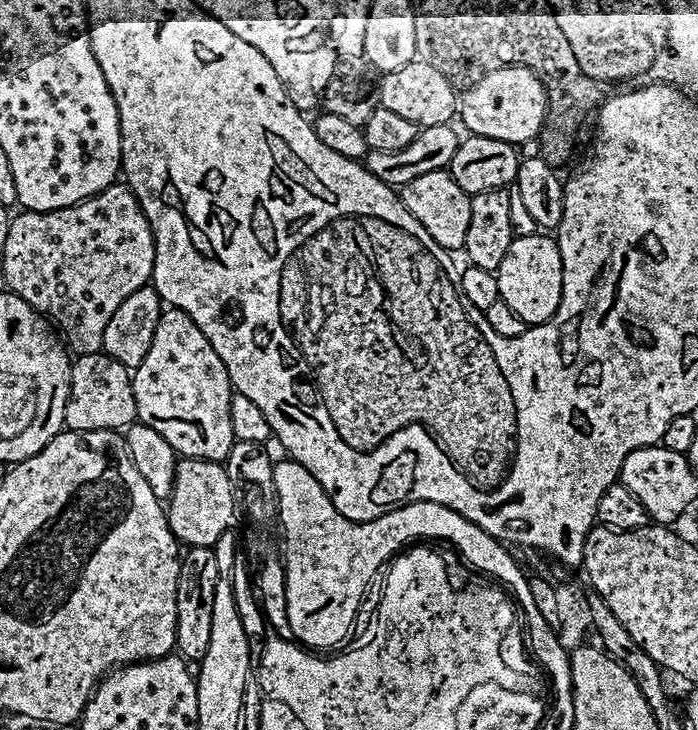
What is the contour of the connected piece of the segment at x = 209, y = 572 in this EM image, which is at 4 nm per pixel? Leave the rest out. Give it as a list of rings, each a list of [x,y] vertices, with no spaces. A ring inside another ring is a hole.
[[[189,547],[183,553],[176,583],[175,651],[189,662],[203,660],[206,650],[210,650],[210,630],[214,630],[214,598],[219,577],[215,547]]]

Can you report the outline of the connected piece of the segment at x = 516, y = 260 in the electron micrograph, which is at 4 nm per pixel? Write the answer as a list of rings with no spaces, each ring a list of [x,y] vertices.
[[[548,234],[516,236],[502,266],[496,272],[500,298],[524,320],[525,325],[541,324],[556,313],[560,305],[562,290],[562,254],[555,239]]]

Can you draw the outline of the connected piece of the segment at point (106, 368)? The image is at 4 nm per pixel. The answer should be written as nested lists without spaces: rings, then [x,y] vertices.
[[[102,350],[94,354],[76,356],[72,365],[70,394],[64,411],[64,428],[70,432],[127,429],[136,420],[136,403],[129,369]]]

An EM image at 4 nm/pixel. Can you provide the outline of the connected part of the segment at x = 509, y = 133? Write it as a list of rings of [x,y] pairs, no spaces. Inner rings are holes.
[[[510,67],[495,70],[494,74],[487,74],[482,82],[462,92],[458,100],[458,120],[468,127],[467,131],[471,135],[498,138],[507,144],[523,146],[527,140],[532,142],[537,139],[540,127],[543,126],[547,104],[548,96],[545,92],[545,84],[536,72],[525,67]]]

